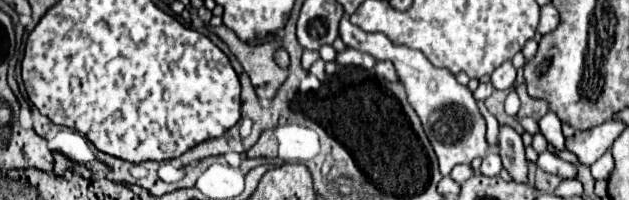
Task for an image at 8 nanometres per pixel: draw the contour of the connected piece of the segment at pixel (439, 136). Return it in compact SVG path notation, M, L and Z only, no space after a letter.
M347 16L341 18L339 36L345 46L351 46L361 52L369 52L375 60L389 60L393 62L399 80L407 90L407 100L421 118L425 134L437 154L439 170L443 176L451 172L457 164L469 164L473 158L483 158L489 152L489 142L485 138L485 118L481 116L477 102L467 86L461 86L447 70L435 68L419 50L393 44L381 32L365 32L359 26L351 24Z

